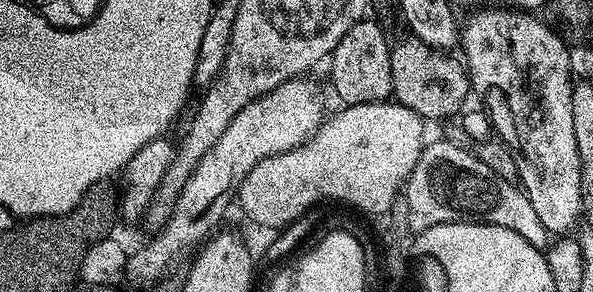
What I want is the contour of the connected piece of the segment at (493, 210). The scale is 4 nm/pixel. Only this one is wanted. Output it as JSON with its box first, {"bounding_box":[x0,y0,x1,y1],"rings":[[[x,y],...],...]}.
{"bounding_box":[402,142,550,249],"rings":[[[429,142],[425,146],[402,188],[402,198],[408,206],[407,230],[412,233],[443,223],[485,223],[502,225],[541,249],[550,243],[550,233],[538,221],[527,191],[513,180],[498,177],[469,148],[467,151],[456,143]]]}

